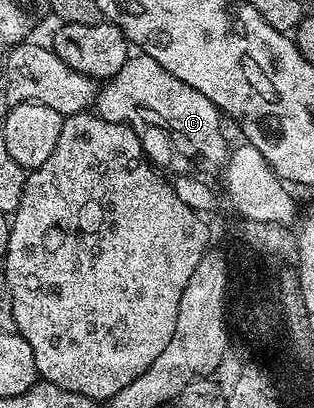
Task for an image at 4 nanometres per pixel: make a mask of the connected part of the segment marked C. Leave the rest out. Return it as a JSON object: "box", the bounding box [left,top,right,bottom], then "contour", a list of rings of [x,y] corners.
{"box":[95,53,229,170],"contour":[[[134,53],[123,68],[98,89],[95,113],[108,122],[130,126],[154,167],[170,166],[177,170],[188,158],[224,165],[228,159],[229,147],[221,132],[223,118],[217,106],[203,96],[203,92],[195,92],[191,84],[171,76],[163,64],[146,54]]]}

